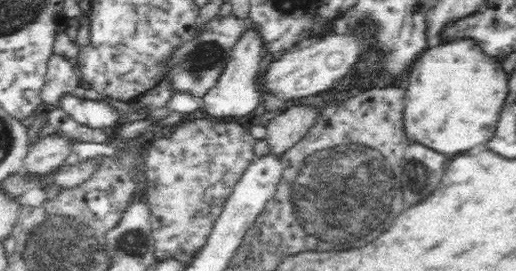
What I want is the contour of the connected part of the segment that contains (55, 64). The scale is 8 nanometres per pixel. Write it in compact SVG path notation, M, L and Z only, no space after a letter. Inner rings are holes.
M54 53L49 58L45 83L40 89L40 96L45 105L60 105L61 97L73 93L81 80L75 74L73 65L63 55Z

